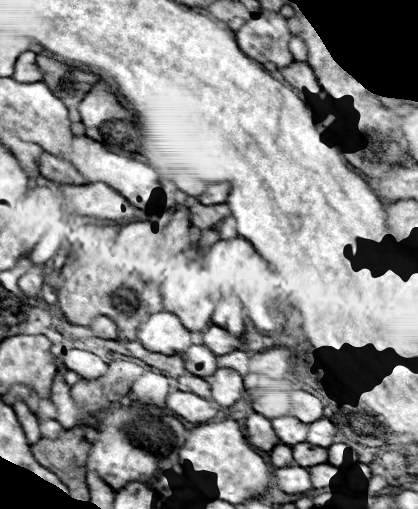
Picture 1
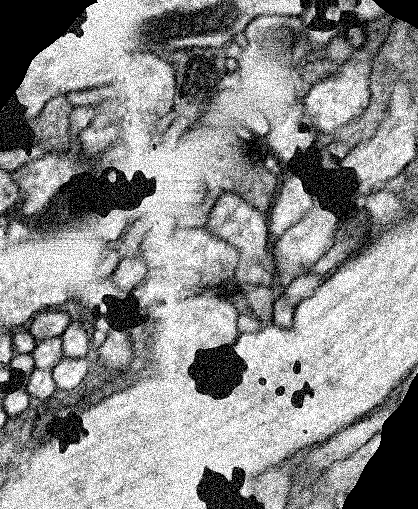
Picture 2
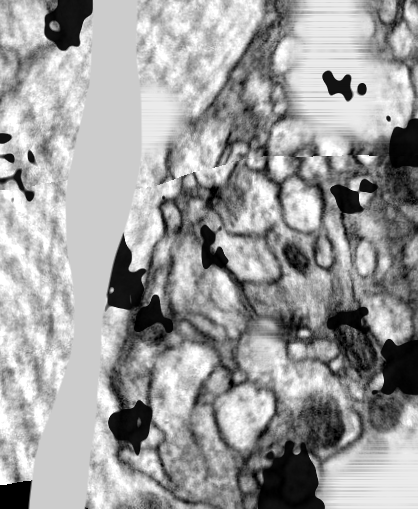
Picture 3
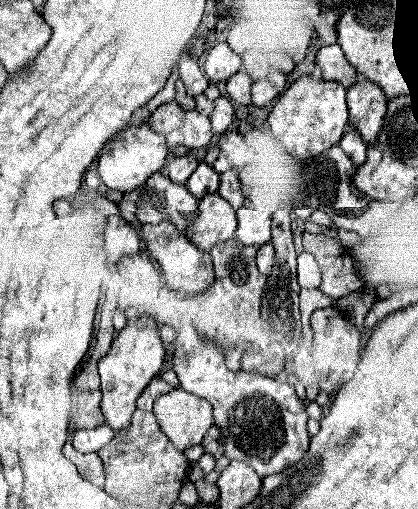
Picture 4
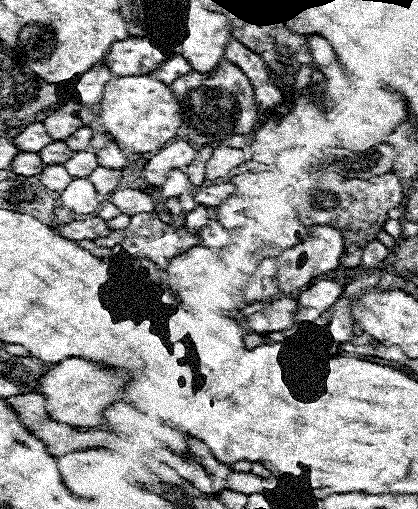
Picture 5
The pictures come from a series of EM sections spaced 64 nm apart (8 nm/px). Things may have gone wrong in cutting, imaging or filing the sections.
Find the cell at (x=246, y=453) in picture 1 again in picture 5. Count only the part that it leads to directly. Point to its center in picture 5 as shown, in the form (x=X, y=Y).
(x=140, y=112)

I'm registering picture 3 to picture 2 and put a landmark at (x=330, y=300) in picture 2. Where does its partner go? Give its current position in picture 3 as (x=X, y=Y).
(x=138, y=251)

